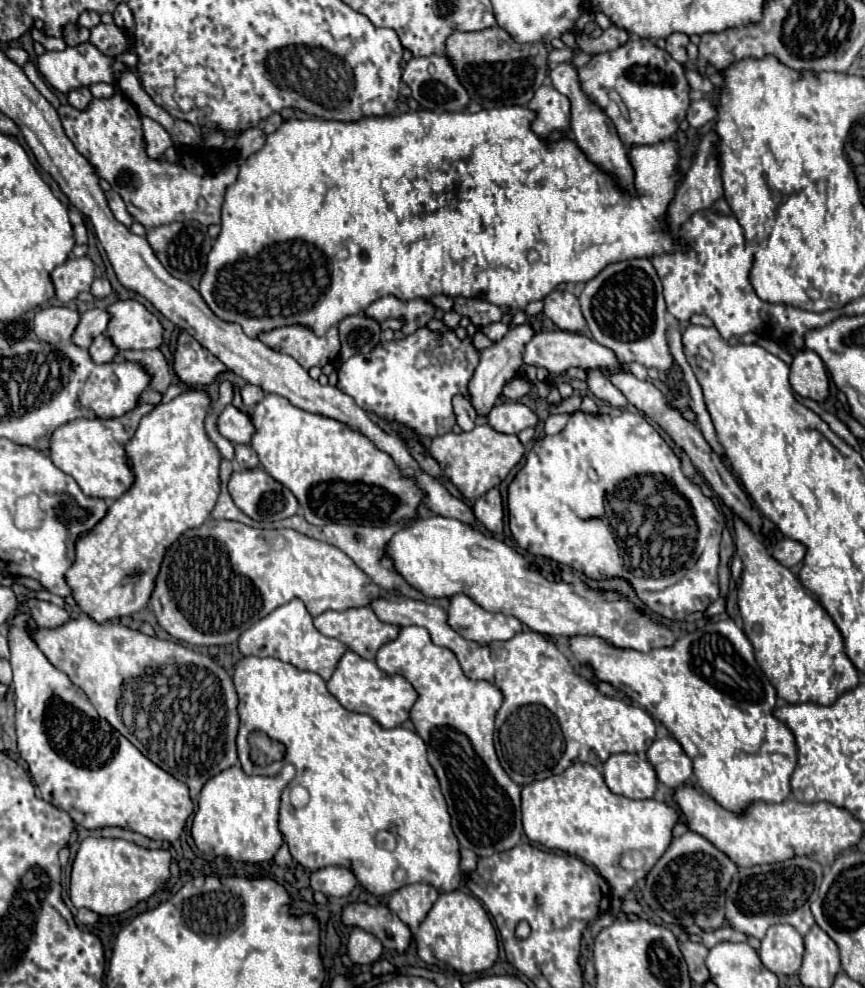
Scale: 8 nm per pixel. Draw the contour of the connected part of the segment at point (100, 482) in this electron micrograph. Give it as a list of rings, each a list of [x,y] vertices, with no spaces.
[[[143,404],[119,418],[77,418],[75,422],[67,422],[67,426],[59,426],[59,430],[51,436],[49,446],[53,464],[73,476],[83,494],[91,498],[117,500],[133,484],[133,472],[125,460],[123,446],[133,438],[139,420],[153,408],[153,404]]]

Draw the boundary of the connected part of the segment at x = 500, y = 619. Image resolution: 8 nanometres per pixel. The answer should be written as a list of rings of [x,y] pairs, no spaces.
[[[457,594],[451,598],[447,614],[447,624],[455,632],[479,644],[503,642],[521,632],[521,622],[515,616],[487,612],[465,594]]]

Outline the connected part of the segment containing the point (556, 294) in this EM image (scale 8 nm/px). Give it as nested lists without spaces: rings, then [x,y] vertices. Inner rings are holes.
[[[553,290],[543,300],[543,314],[551,318],[561,330],[581,332],[585,328],[585,318],[579,310],[579,300],[571,292]]]

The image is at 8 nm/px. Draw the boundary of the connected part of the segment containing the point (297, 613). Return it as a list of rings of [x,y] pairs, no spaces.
[[[291,600],[285,606],[279,606],[277,610],[273,610],[269,616],[261,618],[259,622],[255,622],[251,628],[247,628],[241,636],[239,636],[239,652],[243,656],[271,656],[271,658],[279,658],[287,664],[293,664],[299,670],[307,670],[307,672],[315,672],[319,674],[323,680],[329,680],[339,658],[345,652],[345,644],[323,636],[315,626],[313,626],[313,618],[307,612],[305,604],[301,600]]]

